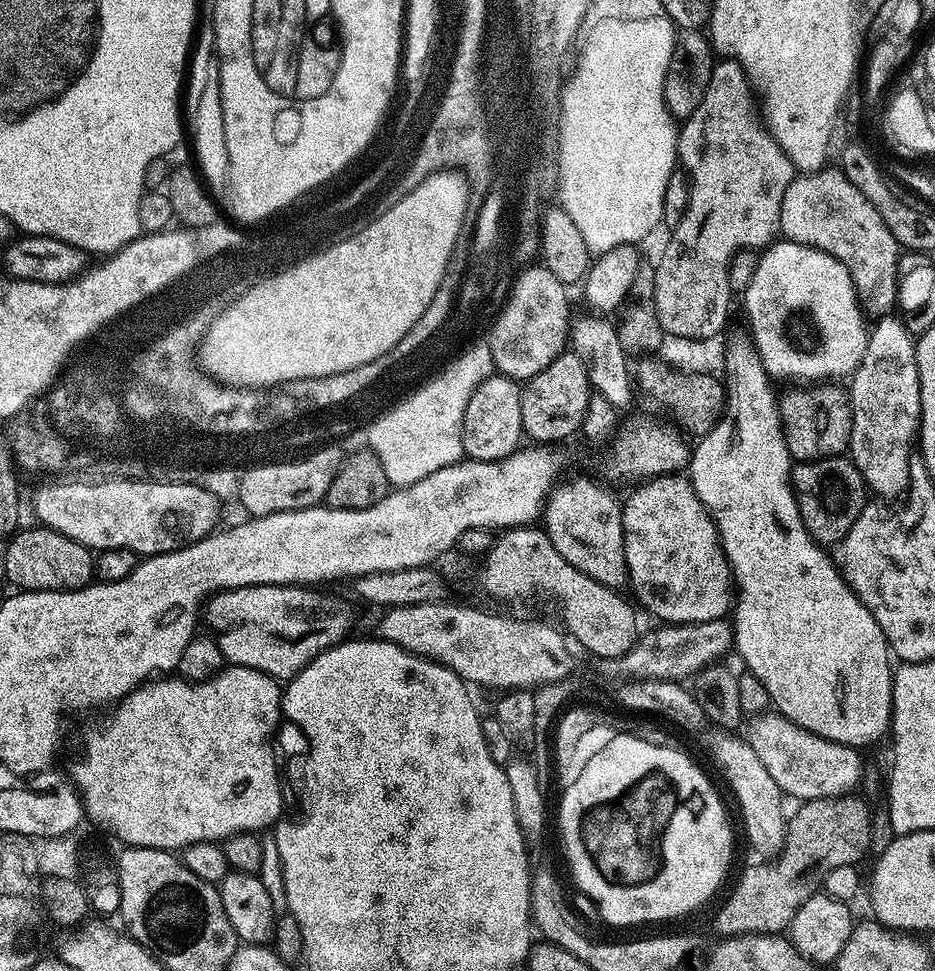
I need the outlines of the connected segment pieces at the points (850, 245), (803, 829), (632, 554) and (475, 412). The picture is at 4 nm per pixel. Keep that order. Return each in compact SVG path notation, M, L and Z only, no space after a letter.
M825 166L816 172L793 175L790 186L786 186L786 194L782 194L780 232L783 239L822 250L844 266L852 279L852 285L856 288L856 299L865 317L887 316L897 307L896 259L902 255L902 249L896 243L894 234L890 234L886 222L882 222L882 214L874 210L866 194L862 194L862 190L858 190L858 186L854 186L854 182L850 182L850 178L846 178L846 174L841 172L839 167Z
M856 794L836 797L824 797L817 800L806 800L799 805L796 813L791 813L784 839L784 851L773 862L752 864L740 876L740 881L732 888L728 901L720 908L716 916L716 928L721 937L743 936L757 932L783 933L791 929L792 919L798 909L811 896L817 895L824 887L826 874L837 866L859 865L864 855L869 855L872 847L872 830L870 827L870 807Z
M669 474L667 476L651 477L636 488L625 499L622 504L624 513L624 553L626 554L626 566L628 567L628 578L630 588L636 591L636 596L640 599L640 604L652 616L657 616L657 621L665 625L683 625L683 624L700 624L710 622L714 619L725 618L733 611L734 608L734 581L732 579L732 567L728 565L726 554L720 545L720 535L716 529L716 521L712 515L704 509L704 503L698 498L694 490L691 479L684 474Z
M490 375L476 387L474 394L470 394L470 402L466 402L466 414L462 418L462 446L467 459L494 462L514 454L521 447L524 427L522 426L520 389L521 385L508 376Z

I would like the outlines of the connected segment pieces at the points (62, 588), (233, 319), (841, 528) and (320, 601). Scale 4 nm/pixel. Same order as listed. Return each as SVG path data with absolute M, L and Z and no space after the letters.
M35 526L25 527L7 541L4 548L4 576L13 580L17 589L25 592L73 592L75 588L87 588L94 580L94 556L84 544L74 542L74 538L66 538L66 534L56 532L52 528Z
M455 171L437 172L433 176L427 177L417 188L411 190L401 201L386 210L376 221L366 226L363 235L342 242L341 245L317 251L312 260L307 257L300 267L291 268L291 272L284 273L284 276L278 276L274 280L268 281L268 284L260 285L260 288L256 288L255 291L251 288L248 289L244 300L241 300L240 304L236 308L232 308L227 315L224 315L215 328L212 328L212 333L208 336L208 342L204 346L205 363L212 368L212 371L217 372L221 379L232 380L233 383L260 384L292 376L303 376L306 382L313 382L319 376L329 378L340 372L352 371L364 363L374 362L376 358L390 351L396 343L402 340L404 334L410 330L414 322L422 316L426 306L430 304L446 268L447 260L451 256L456 236L462 227L468 192L469 188L465 181Z
M847 455L825 456L823 460L806 460L792 469L792 492L806 530L821 546L834 546L854 526L866 503L866 485L856 463Z
M255 584L217 592L206 604L206 620L225 661L237 668L265 672L277 682L287 682L328 648L349 639L352 608L332 592L312 586Z

